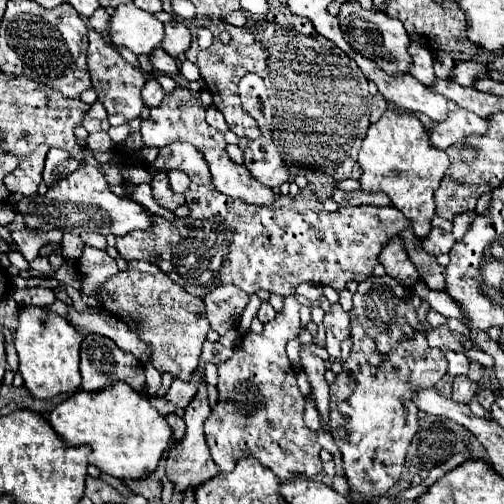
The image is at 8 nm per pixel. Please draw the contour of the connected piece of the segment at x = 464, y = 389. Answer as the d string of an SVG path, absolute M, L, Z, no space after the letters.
M455 376L453 378L453 400L467 404L477 392L477 382L473 382L469 376Z

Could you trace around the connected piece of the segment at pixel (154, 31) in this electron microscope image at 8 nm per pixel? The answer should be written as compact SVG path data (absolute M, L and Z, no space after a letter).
M121 4L111 16L109 38L115 46L125 46L135 54L153 52L165 36L163 22L153 14L139 10L135 4Z

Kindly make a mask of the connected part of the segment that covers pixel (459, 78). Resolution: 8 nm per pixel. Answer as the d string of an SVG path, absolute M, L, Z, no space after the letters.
M455 62L451 76L457 84L473 88L473 82L477 82L477 78L489 78L489 68L479 62Z

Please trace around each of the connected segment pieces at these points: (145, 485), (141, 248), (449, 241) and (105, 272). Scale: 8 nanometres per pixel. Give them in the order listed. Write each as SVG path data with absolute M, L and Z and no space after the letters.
M165 458L159 464L159 470L155 470L151 476L143 478L143 480L125 480L129 484L129 488L133 488L135 494L147 498L147 500L157 500L161 498L161 480L165 476Z
M173 142L169 146L163 146L151 168L183 170L191 178L191 186L185 192L189 216L173 222L155 216L151 230L133 230L117 238L117 250L125 260L149 260L157 264L175 284L199 298L203 298L209 290L225 282L239 286L247 294L255 294L263 288L271 294L289 296L301 282L317 282L321 286L329 284L337 292L341 292L349 280L359 282L371 276L373 268L379 264L377 254L381 254L381 246L385 246L385 242L395 238L401 230L411 228L409 220L397 208L355 206L341 208L337 212L327 212L317 200L317 196L307 188L301 190L295 200L291 200L289 196L281 196L271 206L251 206L241 200L233 200L213 186L213 178L209 174L205 158L197 148L185 142Z
M433 228L429 232L429 254L431 256L447 254L453 244L455 244L455 238L453 238L451 232L445 232L441 228Z
M85 246L75 264L81 280L81 290L87 296L95 296L97 290L101 290L101 286L119 272L115 260L105 250L93 246Z

